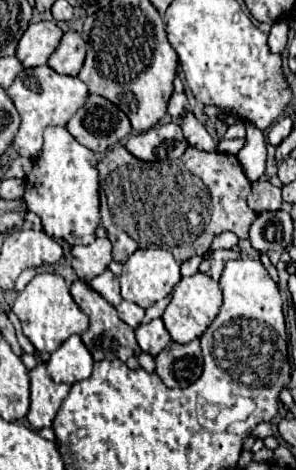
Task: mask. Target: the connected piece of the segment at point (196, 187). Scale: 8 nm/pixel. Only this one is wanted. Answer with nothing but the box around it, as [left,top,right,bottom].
[97,145,257,263]

